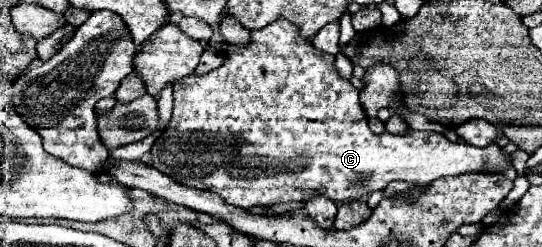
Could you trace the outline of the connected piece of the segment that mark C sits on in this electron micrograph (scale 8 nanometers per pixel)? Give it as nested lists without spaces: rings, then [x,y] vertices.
[[[277,19],[269,23],[263,29],[253,29],[251,33],[251,43],[247,45],[227,45],[225,51],[225,61],[221,67],[213,69],[207,75],[189,75],[183,81],[173,85],[173,115],[167,125],[167,129],[157,137],[151,149],[151,167],[157,171],[169,175],[173,181],[179,181],[183,185],[203,189],[203,191],[213,191],[217,193],[227,205],[239,207],[239,209],[251,209],[251,207],[271,207],[275,203],[287,203],[287,201],[307,201],[309,197],[325,195],[333,201],[351,201],[351,199],[363,199],[369,193],[377,189],[385,189],[391,181],[407,181],[415,185],[427,185],[435,179],[449,177],[449,175],[465,175],[465,173],[499,173],[505,171],[511,165],[511,155],[505,153],[499,145],[487,145],[487,147],[473,147],[467,143],[459,141],[449,141],[441,133],[433,131],[413,131],[409,129],[405,135],[391,135],[391,133],[381,133],[375,135],[369,129],[367,115],[363,113],[363,107],[359,105],[359,89],[349,83],[349,79],[343,79],[335,67],[335,55],[327,55],[319,51],[311,39],[303,37],[301,31],[287,19]]]

